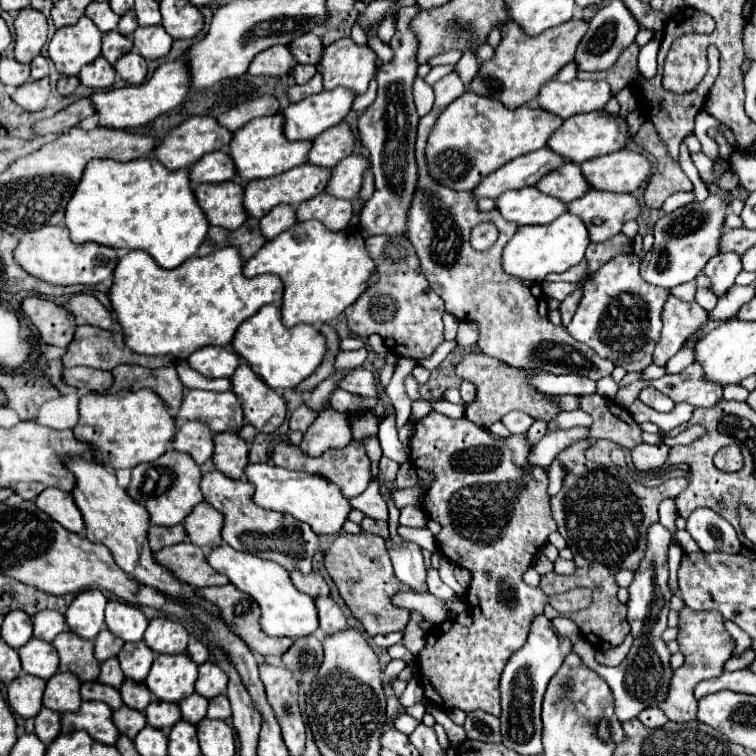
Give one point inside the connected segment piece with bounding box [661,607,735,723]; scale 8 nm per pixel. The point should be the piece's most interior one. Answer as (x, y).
(703, 640)

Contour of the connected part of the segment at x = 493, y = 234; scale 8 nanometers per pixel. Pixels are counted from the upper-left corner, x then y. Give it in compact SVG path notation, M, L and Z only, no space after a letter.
M479 223L471 231L471 247L477 251L487 251L497 241L497 227L493 223Z

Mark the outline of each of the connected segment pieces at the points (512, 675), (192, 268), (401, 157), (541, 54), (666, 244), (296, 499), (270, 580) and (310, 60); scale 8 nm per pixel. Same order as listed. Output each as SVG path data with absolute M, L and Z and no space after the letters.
M535 615L529 631L527 643L513 653L503 669L501 679L501 735L503 745L511 751L519 751L521 755L541 755L541 701L549 679L561 667L565 655L571 651L571 643L561 639L551 621L545 615Z
M225 247L207 257L191 257L183 265L175 269L159 267L149 253L145 251L129 251L117 265L111 287L111 303L117 309L117 321L123 327L125 343L129 349L145 355L173 355L177 359L187 359L193 351L205 345L231 345L237 327L251 315L255 315L263 305L281 303L281 279L277 275L259 275L245 277L243 275L243 259L233 251L233 247Z
M417 5L413 7L401 7L397 11L397 27L395 35L391 39L391 49L395 53L395 59L387 65L381 65L377 71L377 99L371 107L367 107L359 115L359 135L361 145L369 151L371 159L371 171L375 175L375 193L367 201L359 227L363 237L371 235L403 235L405 221L407 221L407 209L411 205L411 197L417 185L417 163L415 163L415 135L417 135L417 123L419 115L413 107L413 79L417 77L417 35L409 31L409 23L417 15Z
M571 19L563 25L557 25L553 29L543 31L537 37L527 35L517 23L507 21L501 27L501 43L495 49L495 55L491 61L481 63L477 77L471 81L469 89L473 89L479 95L501 99L505 107L521 107L537 97L537 91L555 77L555 73L573 61L575 45L581 41L581 37L587 33L589 23L585 19Z
M727 191L727 197L709 193L709 197L701 203L693 201L669 215L659 217L659 221L655 223L655 245L641 263L641 277L647 283L659 285L665 289L693 281L703 271L705 263L711 257L719 255L729 199L731 199L729 191Z
M257 463L247 465L245 469L249 481L255 485L253 501L265 509L289 513L299 521L305 521L311 525L311 529L317 535L339 535L343 529L343 523L347 521L351 513L351 503L345 495L341 495L341 489L327 479L319 475L305 475L301 471L289 471L281 467L273 467L269 463Z
M229 545L215 547L207 555L207 561L217 573L227 575L229 581L239 591L249 593L259 603L259 607L261 607L261 627L267 635L297 639L297 637L317 633L319 617L317 617L315 601L309 595L297 591L297 587L289 579L289 571L285 571L281 565L277 565L273 561L259 559L251 553L239 553Z
M305 33L297 37L289 47L291 47L291 53L295 55L295 61L303 65L319 65L323 49L325 49L321 37L313 33Z

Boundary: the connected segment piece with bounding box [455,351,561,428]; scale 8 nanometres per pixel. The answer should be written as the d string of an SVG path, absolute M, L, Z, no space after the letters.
M473 351L473 353L467 353L461 359L461 363L457 363L455 373L461 375L463 379L471 381L476 387L476 398L471 405L466 406L465 417L479 427L483 425L485 428L489 428L513 409L527 411L531 417L543 419L543 421L551 421L557 417L557 413L561 413L561 407L555 401L557 395L545 395L543 391L533 391L533 387L529 387L525 383L525 375L539 373L535 369L517 369L517 367L501 363L499 359L493 359L489 355L481 355L481 351Z

